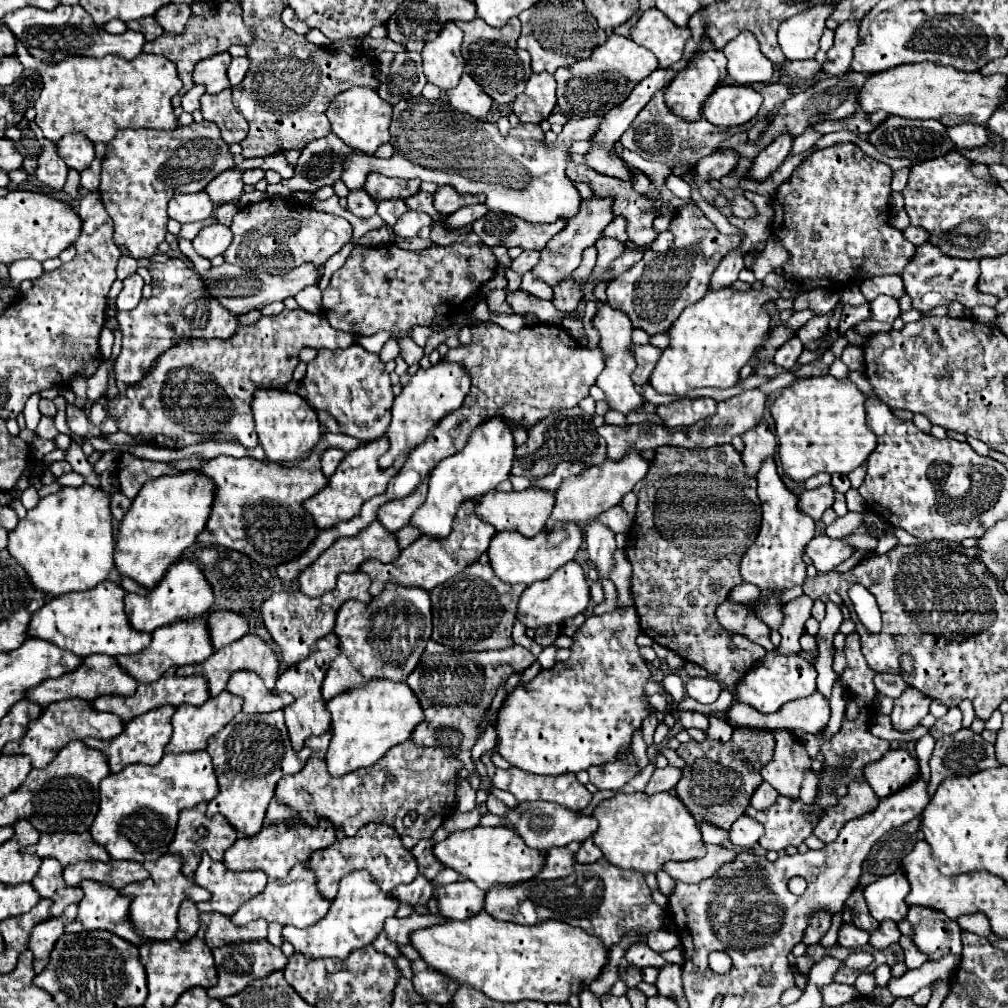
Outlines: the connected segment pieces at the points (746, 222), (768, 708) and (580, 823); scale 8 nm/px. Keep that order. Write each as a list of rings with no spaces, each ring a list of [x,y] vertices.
[[[744,192],[744,196],[754,204],[758,211],[754,218],[740,219],[729,216],[729,222],[735,227],[739,227],[745,237],[740,243],[740,248],[744,252],[752,250],[759,242],[766,241],[772,235],[771,222],[774,210],[770,199],[753,192]]]
[[[775,650],[767,652],[763,664],[759,664],[755,670],[747,672],[735,690],[737,700],[751,704],[755,710],[763,712],[763,714],[771,714],[777,712],[783,704],[811,696],[813,692],[817,692],[817,684],[815,684],[817,672],[811,664],[807,664],[805,660],[801,660],[799,654],[791,654],[791,656],[777,656]]]
[[[489,794],[487,810],[491,814],[507,816],[511,826],[525,840],[525,844],[529,844],[531,848],[537,848],[537,850],[547,850],[553,846],[567,846],[573,840],[583,842],[583,840],[591,838],[593,832],[597,830],[597,820],[593,816],[585,816],[581,812],[569,810],[569,808],[565,808],[561,804],[553,804],[553,802],[541,802],[541,804],[539,802],[527,802],[527,804],[519,804],[515,810],[509,810],[501,800],[497,800],[493,794]]]

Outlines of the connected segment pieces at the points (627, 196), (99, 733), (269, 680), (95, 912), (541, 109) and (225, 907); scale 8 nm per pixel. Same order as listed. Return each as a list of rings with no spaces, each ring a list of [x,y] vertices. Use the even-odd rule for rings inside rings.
[[[569,160],[567,176],[569,176],[573,182],[577,182],[577,180],[587,182],[593,192],[609,192],[609,196],[615,198],[613,214],[627,218],[627,228],[625,228],[625,230],[627,230],[629,242],[631,242],[633,248],[637,248],[637,250],[647,250],[647,248],[653,244],[653,240],[657,238],[657,232],[655,232],[655,228],[653,228],[653,220],[659,216],[659,206],[657,206],[655,198],[649,198],[649,196],[645,196],[645,194],[639,194],[639,192],[631,186],[631,182],[627,182],[627,180],[619,180],[619,178],[611,178],[611,176],[601,176],[601,174],[587,172],[587,170],[589,170],[589,168],[585,168],[583,164],[579,166],[579,164],[575,164],[575,162]]]
[[[61,700],[57,704],[47,706],[43,710],[41,718],[33,720],[27,734],[17,742],[9,742],[5,746],[3,754],[27,754],[33,760],[33,768],[45,768],[53,760],[53,756],[57,756],[59,750],[65,744],[69,744],[71,740],[83,740],[87,736],[101,738],[101,740],[113,740],[115,736],[119,736],[123,732],[123,726],[125,724],[123,724],[123,720],[119,716],[97,712],[85,700]]]
[[[247,634],[247,636],[243,636],[241,640],[237,640],[237,642],[229,644],[229,646],[225,646],[225,648],[217,650],[213,656],[209,656],[209,658],[201,664],[199,674],[209,680],[209,692],[211,692],[211,696],[217,696],[219,692],[225,690],[229,676],[231,676],[233,672],[237,672],[237,670],[257,672],[257,674],[263,678],[265,686],[267,686],[267,688],[273,688],[273,686],[275,686],[275,680],[277,680],[277,676],[279,676],[279,658],[277,658],[277,654],[275,654],[259,636]]]
[[[85,880],[81,888],[85,896],[79,904],[77,920],[85,930],[107,930],[131,942],[133,946],[143,946],[147,944],[147,940],[153,940],[135,932],[135,926],[129,918],[129,896],[123,896],[117,888],[93,880]]]
[[[549,72],[533,74],[525,92],[515,98],[513,112],[521,122],[543,122],[555,108],[555,78]]]
[[[205,854],[195,872],[195,882],[211,892],[211,912],[231,916],[241,904],[263,892],[267,874],[261,870],[233,872],[225,868],[223,862],[213,862],[209,854]]]

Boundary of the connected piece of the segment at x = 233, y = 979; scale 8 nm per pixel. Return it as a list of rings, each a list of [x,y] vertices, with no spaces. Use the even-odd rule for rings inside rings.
[[[251,940],[251,942],[237,942],[237,944],[225,944],[221,948],[213,950],[213,958],[217,964],[217,974],[219,974],[219,984],[209,988],[207,994],[211,998],[225,998],[241,992],[247,988],[251,982],[259,978],[267,978],[271,972],[283,970],[287,964],[285,954],[281,948],[273,946],[269,940]]]

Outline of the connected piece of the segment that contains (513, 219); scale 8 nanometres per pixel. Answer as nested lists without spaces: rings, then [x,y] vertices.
[[[491,210],[487,216],[473,222],[473,232],[487,246],[501,244],[505,248],[519,246],[523,250],[541,252],[549,242],[549,238],[553,238],[565,226],[567,226],[567,220],[555,220],[551,224],[533,224],[511,214]]]

